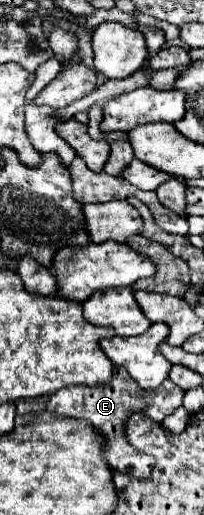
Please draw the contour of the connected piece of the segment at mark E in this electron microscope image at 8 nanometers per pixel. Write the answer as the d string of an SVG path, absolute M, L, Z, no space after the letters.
M115 366L113 368L113 378L107 384L97 384L97 386L67 386L61 388L59 392L51 394L51 396L41 396L41 398L21 398L17 400L16 412L24 415L25 412L35 412L35 410L49 410L49 412L57 412L61 416L67 418L83 418L87 422L93 424L95 432L99 432L105 440L103 444L103 456L105 462L109 462L109 466L113 470L125 472L133 478L149 478L149 470L153 468L153 458L147 454L137 452L135 448L129 446L127 438L125 438L125 422L129 418L129 414L133 412L141 412L145 416L149 416L155 422L161 422L165 416L173 414L175 408L181 406L183 402L183 390L179 386L175 386L169 378L155 390L141 390L131 376L127 374L125 368Z

